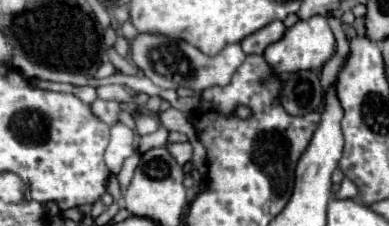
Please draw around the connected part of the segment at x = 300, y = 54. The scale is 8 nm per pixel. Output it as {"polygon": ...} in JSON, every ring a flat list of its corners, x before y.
{"polygon":[[312,16,308,20,296,22,292,28,288,28,286,34,278,42,270,44,264,50,264,58,278,74,298,72,298,70,318,70,334,56,334,52,336,52,334,48,336,48,336,40,328,26,326,16]]}

